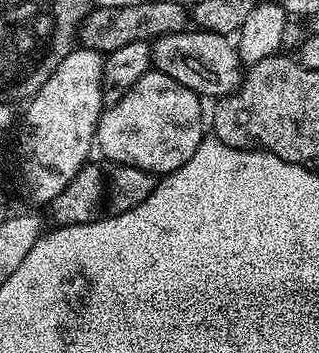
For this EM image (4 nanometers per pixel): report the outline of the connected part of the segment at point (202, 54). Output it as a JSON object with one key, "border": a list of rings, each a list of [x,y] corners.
{"border":[[[187,30],[164,34],[150,44],[150,59],[157,71],[168,74],[168,78],[180,82],[180,86],[188,86],[188,90],[200,98],[230,96],[242,85],[244,65],[238,57],[237,47],[227,37],[215,32]]]}

